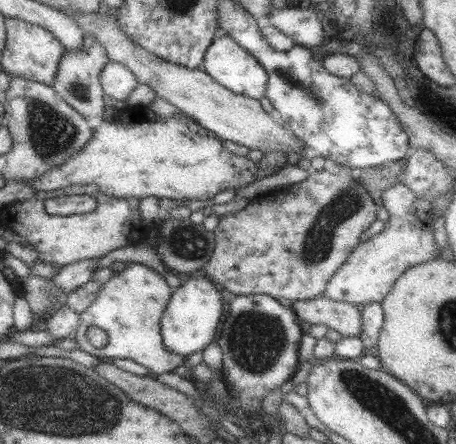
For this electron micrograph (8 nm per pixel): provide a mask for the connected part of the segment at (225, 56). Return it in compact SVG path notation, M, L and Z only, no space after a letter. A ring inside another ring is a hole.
M228 34L212 41L203 58L202 68L211 78L214 78L216 82L227 90L234 92L234 94L242 94L256 100L260 100L266 95L269 80L269 74L266 69L256 60L253 54L242 48Z

